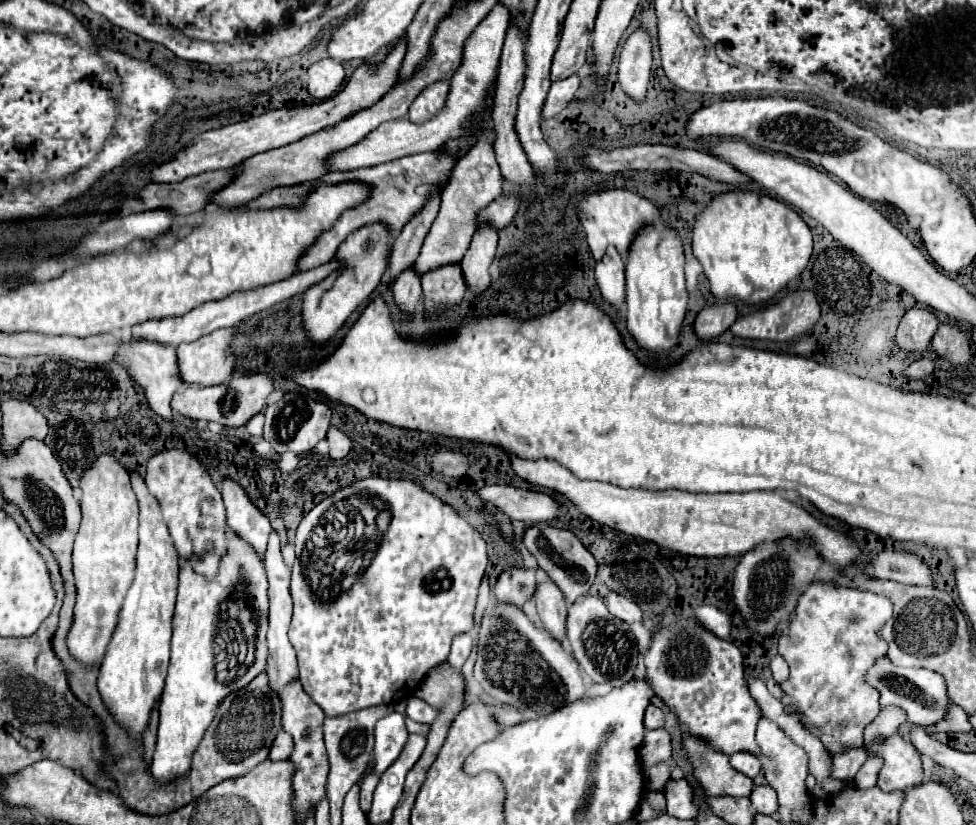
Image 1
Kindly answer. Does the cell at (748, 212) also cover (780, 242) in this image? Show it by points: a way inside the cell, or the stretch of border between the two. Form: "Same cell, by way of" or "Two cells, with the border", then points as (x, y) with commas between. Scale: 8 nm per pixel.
Same cell, by way of (765, 243)

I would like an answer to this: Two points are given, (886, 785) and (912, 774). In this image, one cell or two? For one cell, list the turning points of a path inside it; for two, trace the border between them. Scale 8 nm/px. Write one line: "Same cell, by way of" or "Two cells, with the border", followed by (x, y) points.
Same cell, by way of (899, 782)

